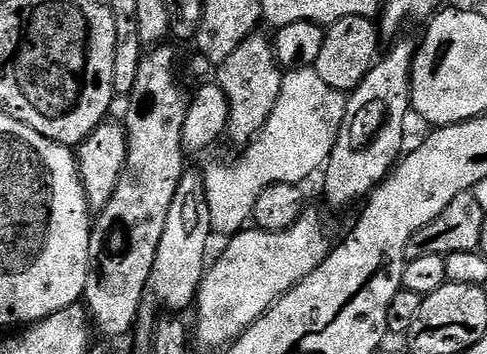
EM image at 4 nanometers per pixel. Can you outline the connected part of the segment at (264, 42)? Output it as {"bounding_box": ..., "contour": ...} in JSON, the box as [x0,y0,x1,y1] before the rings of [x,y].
{"bounding_box":[216,32,283,144],"contour":[[[262,32],[250,34],[228,56],[228,60],[217,63],[218,78],[216,85],[224,92],[228,102],[228,120],[226,134],[234,142],[249,144],[264,128],[268,116],[272,116],[272,108],[276,108],[276,100],[280,100],[283,69],[274,59],[274,43]]]}

